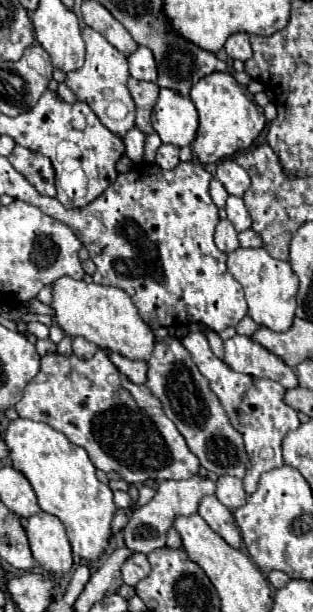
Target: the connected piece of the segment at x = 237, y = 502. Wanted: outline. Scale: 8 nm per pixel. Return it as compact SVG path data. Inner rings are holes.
M219 476L217 478L217 494L215 496L231 512L235 512L239 506L243 506L247 502L247 494L243 490L243 484L235 476Z

